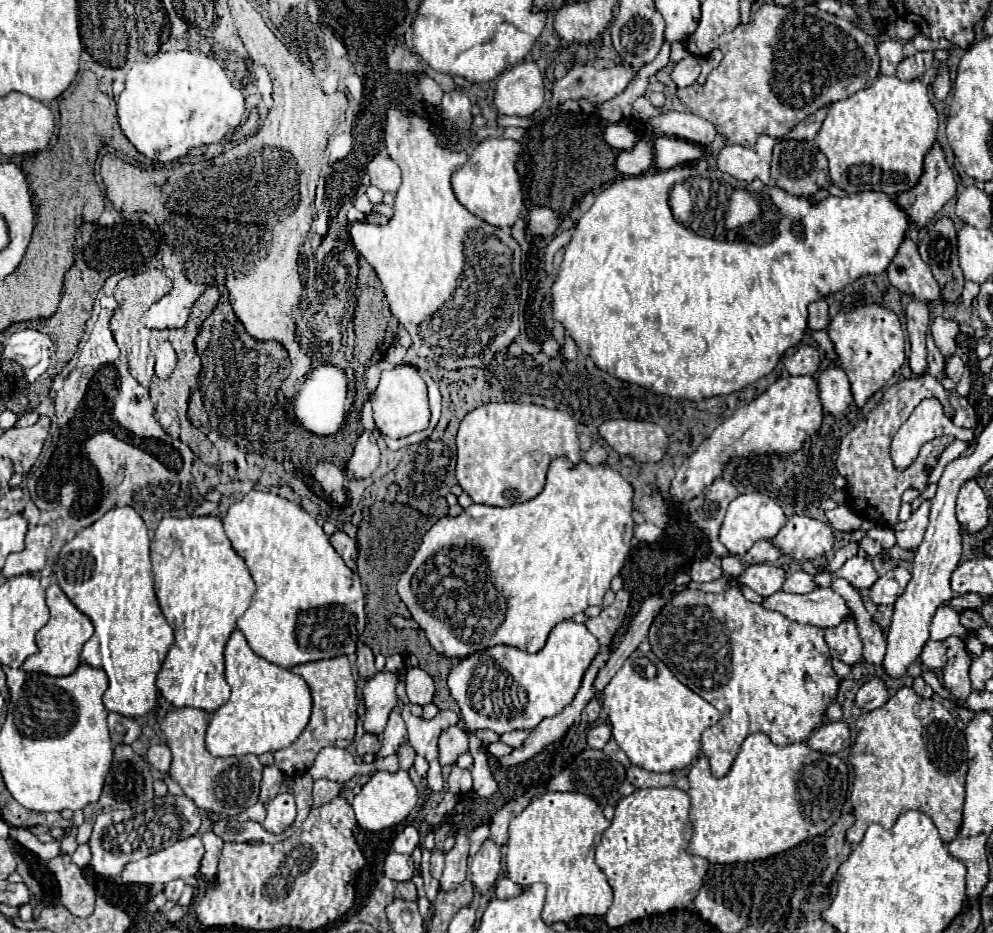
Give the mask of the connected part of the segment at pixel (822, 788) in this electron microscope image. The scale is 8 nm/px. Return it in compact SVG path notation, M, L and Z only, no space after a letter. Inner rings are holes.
M761 732L749 734L731 766L723 778L715 778L709 772L707 756L699 756L689 770L689 798L691 810L689 818L693 824L693 838L687 852L709 860L711 864L735 864L765 860L769 856L781 854L799 842L825 834L841 816L841 808L847 798L847 766L831 754L821 754L807 748L805 742L775 746Z

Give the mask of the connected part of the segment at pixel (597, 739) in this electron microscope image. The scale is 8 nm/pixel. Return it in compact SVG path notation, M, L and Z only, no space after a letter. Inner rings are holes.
M597 724L597 726L593 726L593 728L589 730L589 734L587 734L587 744L589 744L591 748L601 750L601 748L609 742L609 738L611 738L611 728L609 728L609 724Z

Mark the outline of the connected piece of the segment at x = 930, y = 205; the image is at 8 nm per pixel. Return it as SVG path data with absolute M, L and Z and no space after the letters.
M935 142L923 160L923 176L917 186L897 196L897 204L909 214L909 220L923 228L933 216L943 208L947 200L955 196L955 178L945 160L945 152L939 142Z

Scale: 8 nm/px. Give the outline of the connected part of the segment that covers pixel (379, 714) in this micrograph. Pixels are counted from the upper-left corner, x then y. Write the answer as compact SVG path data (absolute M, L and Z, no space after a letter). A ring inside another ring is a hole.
M379 672L371 680L367 680L363 688L363 698L365 698L365 718L363 718L363 728L369 734L383 734L389 712L397 704L397 694L395 694L395 684L397 684L397 672Z

